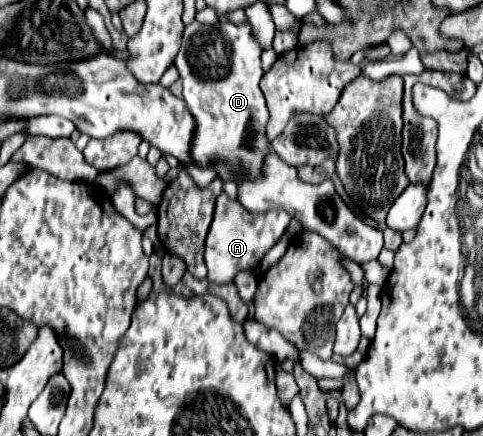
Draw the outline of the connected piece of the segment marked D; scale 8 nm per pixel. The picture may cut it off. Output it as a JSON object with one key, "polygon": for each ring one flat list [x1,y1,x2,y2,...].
{"polygon":[[228,19,218,21,216,25,202,25,198,21,186,25,182,47,176,55,176,67,182,77,184,85,184,101,188,111,194,117,196,131,192,137,190,155,198,163,200,169,214,169,222,181,254,181,262,177,262,165,266,155,272,151,270,141,266,137,266,123,270,119,266,99,258,87,264,71,260,67,260,53,262,47,254,41,250,23,234,25]]}

